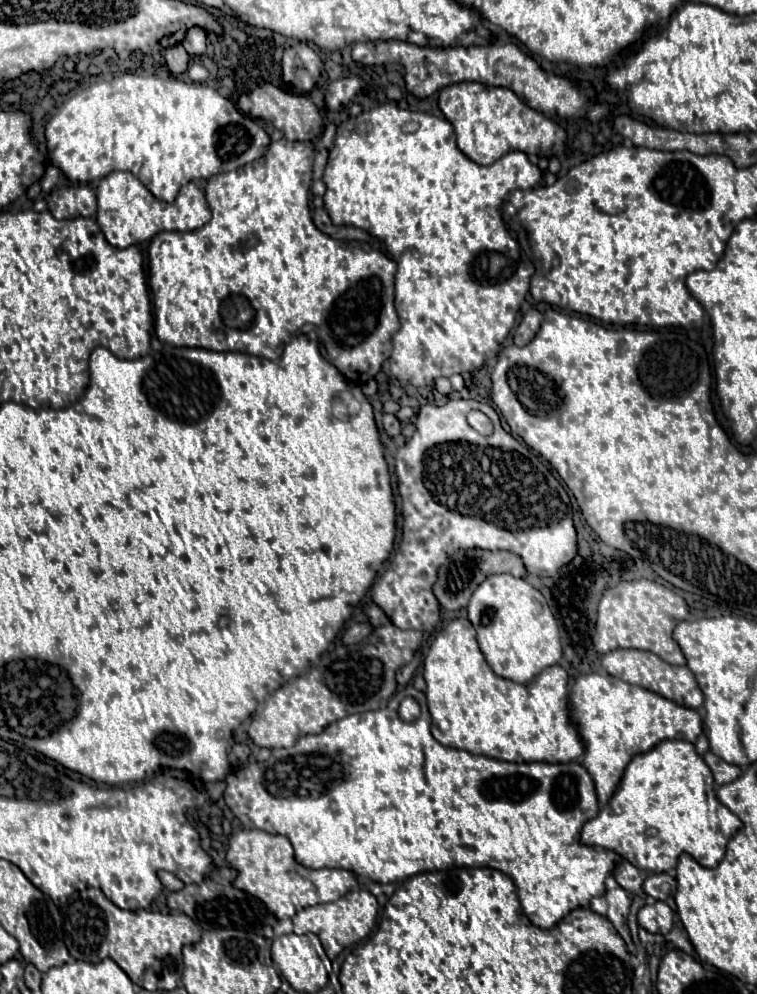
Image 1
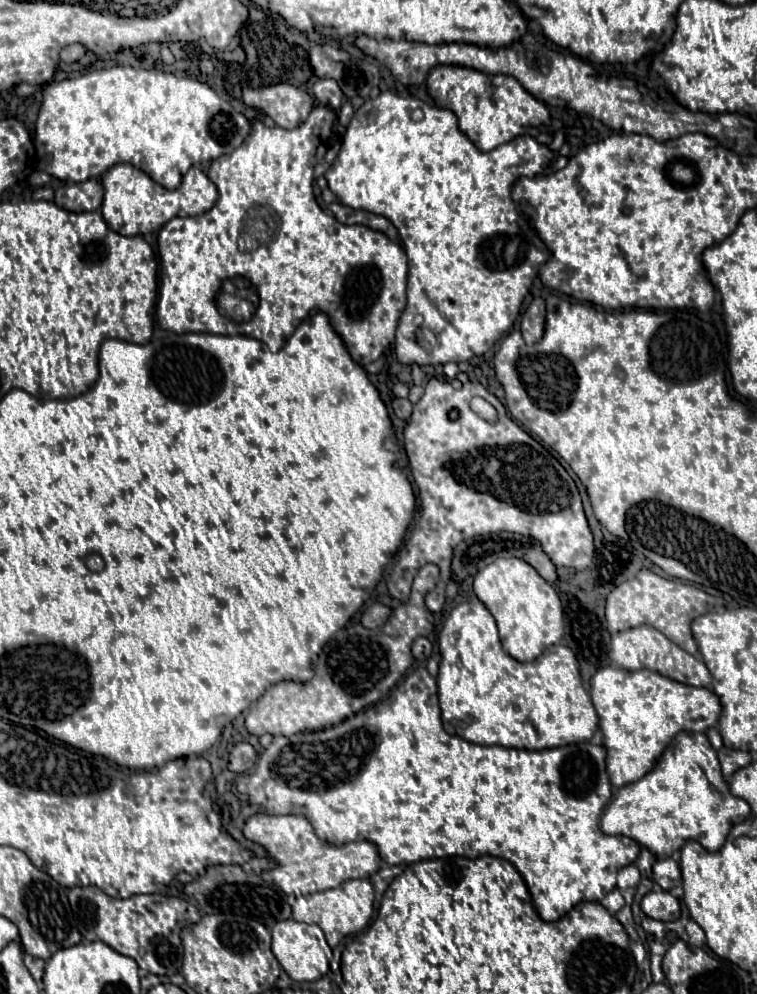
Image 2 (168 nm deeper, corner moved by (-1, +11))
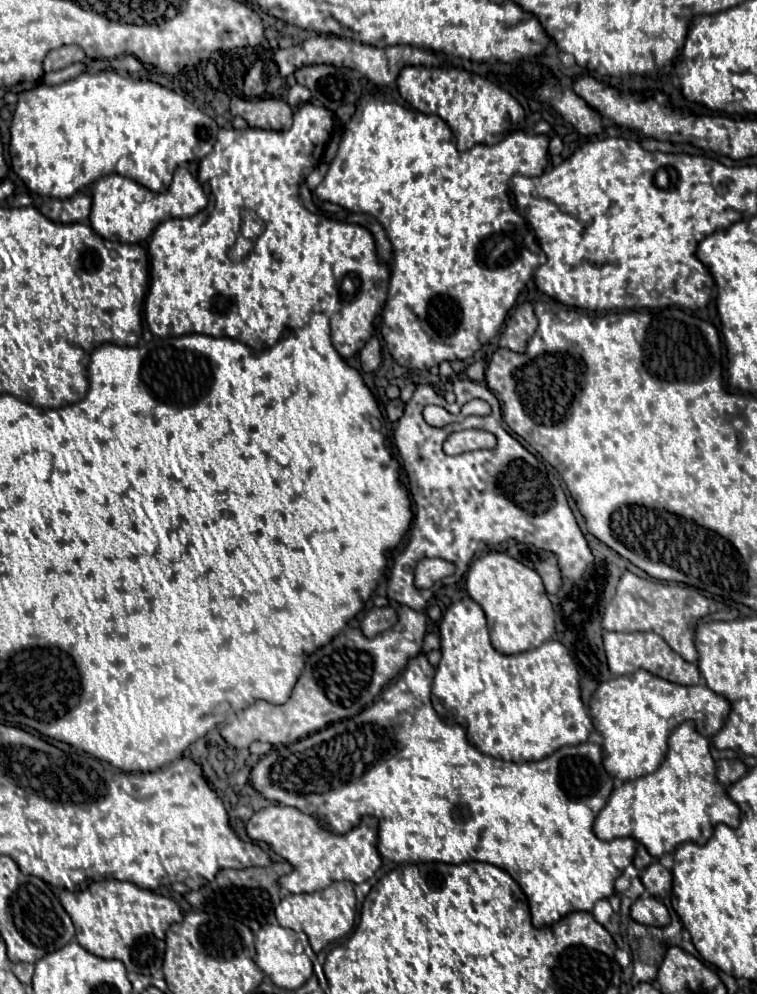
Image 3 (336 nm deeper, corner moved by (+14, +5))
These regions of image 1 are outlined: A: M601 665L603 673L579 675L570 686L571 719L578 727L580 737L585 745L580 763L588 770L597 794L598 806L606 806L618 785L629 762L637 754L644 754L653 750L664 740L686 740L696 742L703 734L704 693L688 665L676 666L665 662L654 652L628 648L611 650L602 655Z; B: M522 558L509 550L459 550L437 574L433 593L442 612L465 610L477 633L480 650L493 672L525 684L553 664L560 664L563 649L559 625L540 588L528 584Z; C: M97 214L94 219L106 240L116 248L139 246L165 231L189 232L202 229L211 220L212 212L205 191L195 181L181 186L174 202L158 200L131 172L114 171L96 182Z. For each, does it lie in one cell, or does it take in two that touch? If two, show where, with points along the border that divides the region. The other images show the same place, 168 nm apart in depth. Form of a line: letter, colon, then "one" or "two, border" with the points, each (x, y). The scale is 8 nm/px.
A: two, border (604, 672), (610, 673), (629, 683), (651, 689), (681, 705), (701, 710)
B: two, border (527, 579), (516, 577), (506, 572), (492, 573), (473, 590), (465, 610)
C: one

